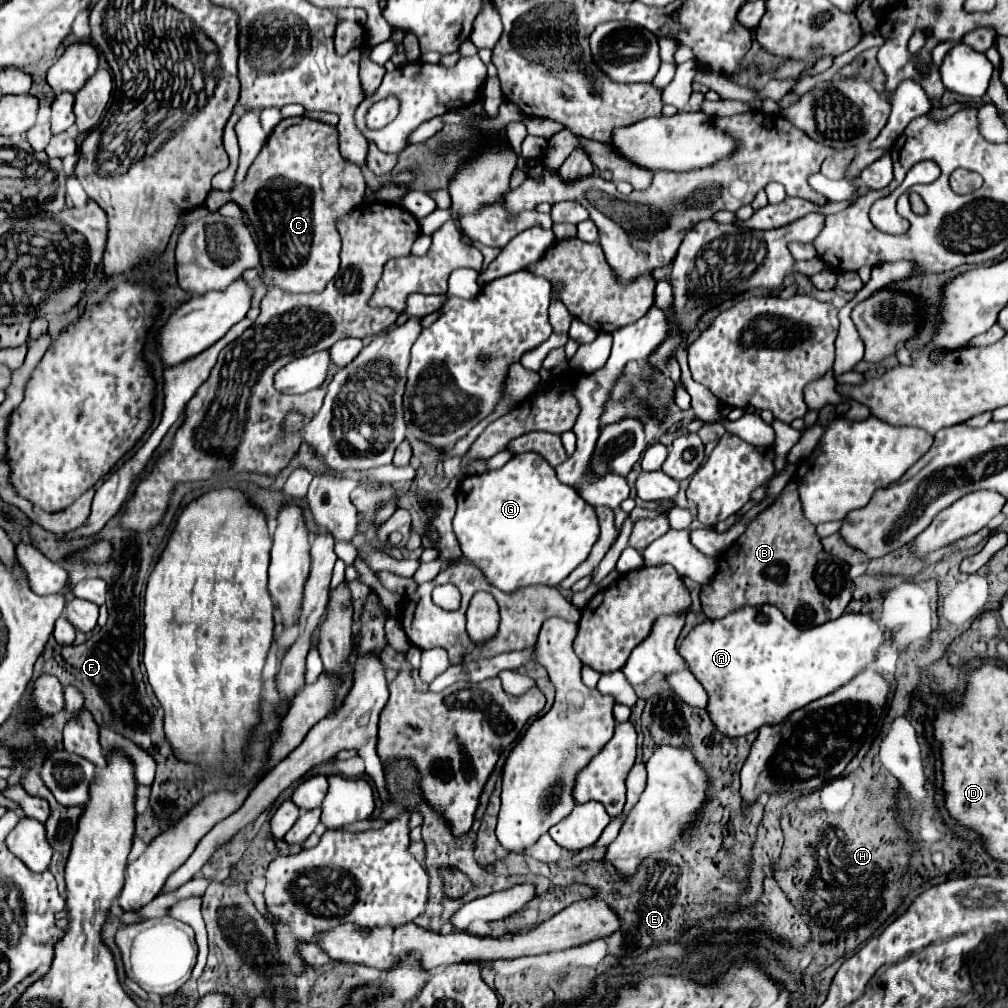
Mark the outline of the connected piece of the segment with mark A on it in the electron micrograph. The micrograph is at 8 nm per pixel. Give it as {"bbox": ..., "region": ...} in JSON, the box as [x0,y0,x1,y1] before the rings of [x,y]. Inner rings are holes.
{"bbox":[678,604,892,738],"region":[[[766,604],[762,610],[742,608],[722,620],[706,620],[684,638],[678,652],[710,696],[708,710],[714,726],[718,726],[722,734],[736,738],[746,736],[764,724],[778,724],[794,710],[842,688],[866,670],[866,666],[876,660],[878,650],[890,640],[892,632],[884,630],[872,614],[844,614],[822,626],[798,630],[776,606]],[[758,614],[764,614],[768,620],[758,622]]]}

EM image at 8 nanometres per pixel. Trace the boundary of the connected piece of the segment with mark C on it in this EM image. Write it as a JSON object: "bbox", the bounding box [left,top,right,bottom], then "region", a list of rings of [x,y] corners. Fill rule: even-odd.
{"bbox":[206,116,366,292],"region":[[[306,116],[284,118],[274,132],[268,136],[264,148],[252,162],[246,180],[232,190],[210,190],[206,206],[216,212],[220,206],[234,202],[238,204],[256,234],[256,246],[260,252],[258,272],[268,288],[278,286],[284,292],[320,292],[340,268],[340,236],[336,230],[338,220],[352,212],[364,202],[366,182],[362,170],[352,162],[342,160],[338,152],[338,130],[336,126],[310,120]]]}

